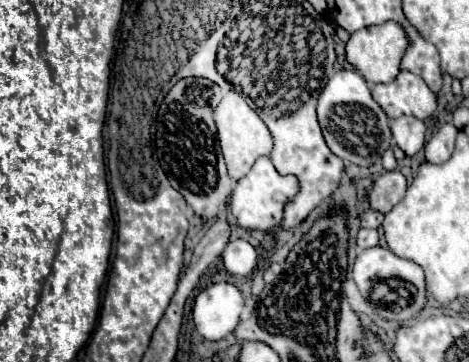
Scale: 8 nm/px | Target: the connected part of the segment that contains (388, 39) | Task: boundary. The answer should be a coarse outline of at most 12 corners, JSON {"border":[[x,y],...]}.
{"border":[[395,21],[365,27],[345,45],[369,83],[389,83],[409,39]]}

